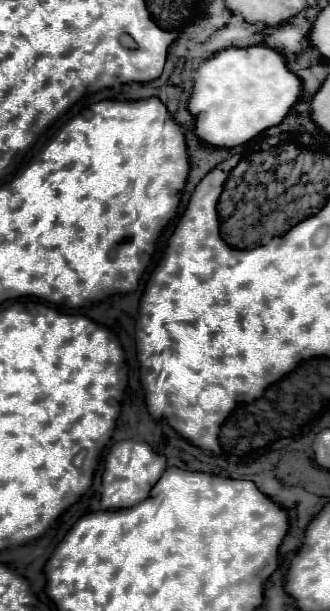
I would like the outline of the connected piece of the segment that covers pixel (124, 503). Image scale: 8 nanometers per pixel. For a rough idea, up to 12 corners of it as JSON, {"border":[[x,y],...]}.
{"border":[[119,441],[105,457],[101,509],[149,497],[165,457]]}

